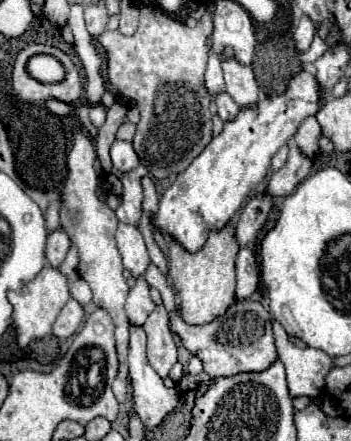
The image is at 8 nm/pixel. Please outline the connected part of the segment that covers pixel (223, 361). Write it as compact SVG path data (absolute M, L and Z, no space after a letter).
M247 298L235 302L223 316L201 326L187 324L181 316L181 310L175 308L169 326L181 338L183 346L203 362L205 372L211 378L235 376L241 372L263 372L277 360L271 332L271 314L257 300Z

